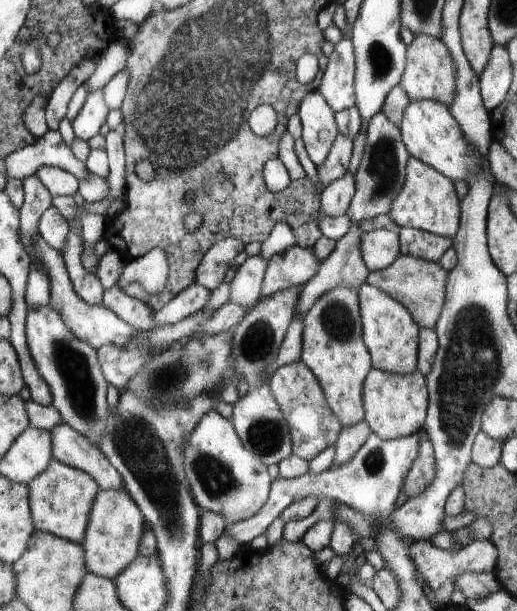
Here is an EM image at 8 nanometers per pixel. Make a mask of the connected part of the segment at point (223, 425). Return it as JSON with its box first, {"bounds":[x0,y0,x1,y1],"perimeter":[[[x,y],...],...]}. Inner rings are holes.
{"bounds":[183,411,272,527],"perimeter":[[[208,411],[189,434],[184,449],[183,467],[189,489],[202,511],[214,511],[229,527],[251,517],[265,505],[272,478],[267,466],[244,448],[235,426],[218,411]]]}

